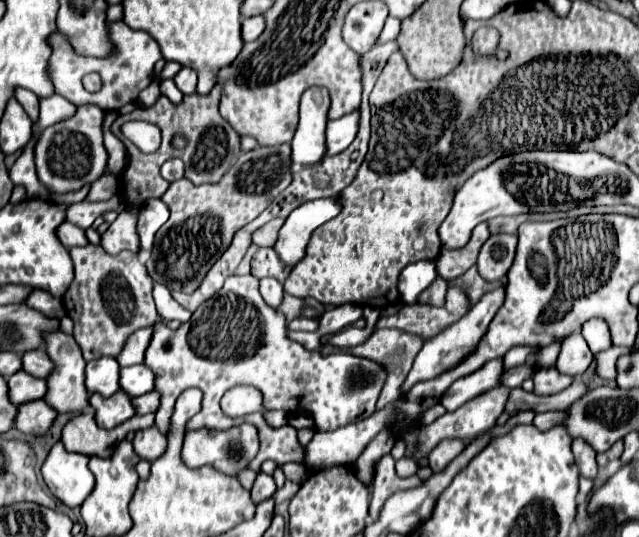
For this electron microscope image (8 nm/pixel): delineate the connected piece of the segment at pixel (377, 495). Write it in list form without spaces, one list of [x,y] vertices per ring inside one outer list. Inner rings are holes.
[[[390,453],[376,463],[370,499],[370,517],[374,521],[378,519],[378,513],[380,513],[382,505],[384,505],[384,501],[392,493],[396,493],[400,489],[411,489],[416,487],[416,485],[420,485],[420,479],[416,475],[412,475],[406,479],[398,477],[395,471],[395,463],[396,461]]]

